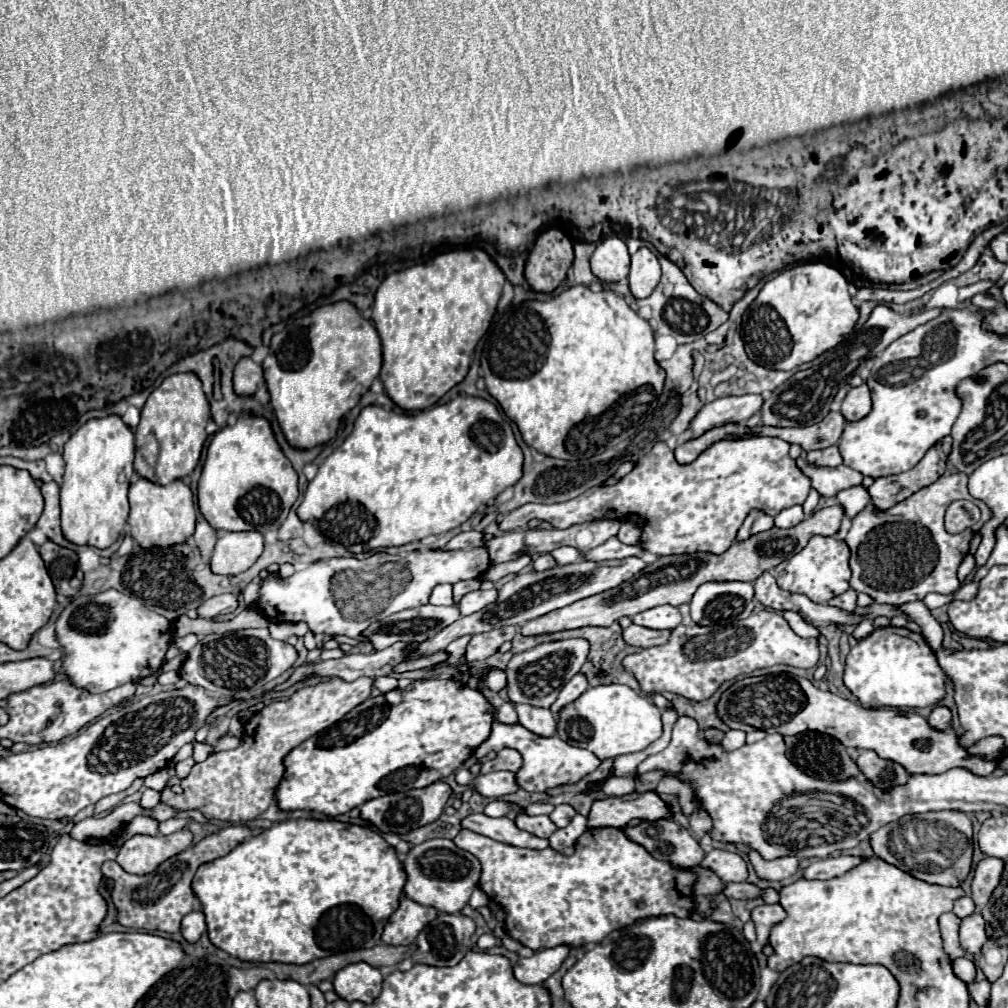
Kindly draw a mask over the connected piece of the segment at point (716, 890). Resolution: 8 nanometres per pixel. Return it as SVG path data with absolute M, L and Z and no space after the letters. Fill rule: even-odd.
M695 866L695 872L699 874L699 882L697 882L695 888L693 888L697 896L711 898L711 896L719 896L719 894L723 894L723 890L725 890L725 882L723 882L717 874L713 874L713 872L709 872L709 870L701 868L701 866Z

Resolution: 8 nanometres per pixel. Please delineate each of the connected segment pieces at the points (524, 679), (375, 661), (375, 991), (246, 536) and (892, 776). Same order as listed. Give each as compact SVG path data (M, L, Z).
M559 640L535 646L533 650L521 652L511 658L507 664L507 686L509 698L515 704L529 704L537 708L549 708L557 698L559 690L581 670L585 656L589 652L589 644L585 640Z
M393 644L385 650L379 650L375 654L347 654L339 660L327 660L327 662L313 662L313 664L303 664L293 668L293 672L289 674L287 680L283 680L283 684L273 686L273 692L283 692L287 688L291 688L297 682L307 680L309 674L319 676L319 678L341 678L345 682L353 682L357 678L369 676L387 676L391 674L393 666L401 662L405 644Z
M365 962L349 964L335 974L335 994L345 1002L371 1004L383 988L383 976L379 968Z
M223 532L213 556L211 572L233 576L249 570L263 552L263 536L259 532Z
M871 750L861 752L861 756L857 758L857 766L873 786L877 786L885 792L893 786L905 784L909 778L901 764L895 764L891 760L883 760Z

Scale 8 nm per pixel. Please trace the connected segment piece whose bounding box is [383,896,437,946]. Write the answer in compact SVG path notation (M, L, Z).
M407 896L401 898L399 908L393 912L383 932L383 944L389 946L411 946L417 934L437 918L435 908L425 908Z

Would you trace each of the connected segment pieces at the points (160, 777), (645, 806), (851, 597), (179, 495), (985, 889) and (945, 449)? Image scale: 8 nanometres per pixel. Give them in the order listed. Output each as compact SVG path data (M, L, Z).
M167 768L161 769L155 774L149 775L144 778L144 785L147 788L151 788L155 791L161 791L167 784L170 778L170 774Z
M633 792L619 798L605 798L597 800L587 816L589 828L625 828L629 820L669 820L673 818L673 812L667 802L663 802L655 792Z
M847 590L845 594L829 600L829 604L835 606L835 608L841 608L841 610L845 610L845 612L855 612L855 608L857 608L857 592Z
M139 478L129 488L129 504L131 504L131 512L129 512L131 536L145 550L183 544L195 532L193 492L181 480L175 480L173 484L167 486L157 486L145 478Z
M983 858L977 868L975 868L975 876L971 882L971 890L973 890L973 900L977 904L977 908L985 906L989 902L989 896L993 892L993 888L999 884L1003 872L1003 860L999 858Z
M945 436L921 458L921 462L915 468L895 476L877 478L875 484L869 486L869 494L873 498L875 508L887 510L897 502L909 498L911 494L915 494L917 490L933 484L939 476L943 476L951 454L951 444L953 438Z

